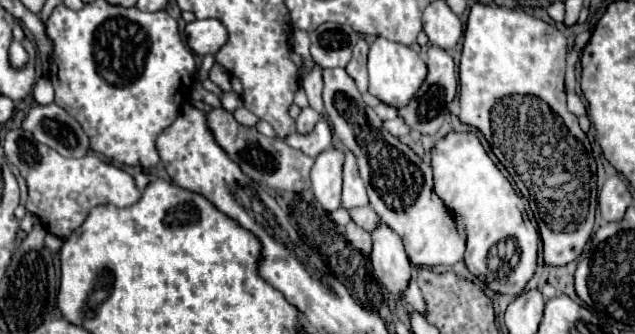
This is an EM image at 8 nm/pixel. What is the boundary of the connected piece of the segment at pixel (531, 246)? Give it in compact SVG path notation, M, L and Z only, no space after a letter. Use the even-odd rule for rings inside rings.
M449 131L443 139L439 139L433 147L433 175L435 175L435 193L443 199L447 209L457 217L459 227L463 225L467 237L465 265L467 269L479 277L489 289L499 293L519 295L527 281L533 277L537 266L538 243L540 235L525 213L525 203L515 193L511 183L503 177L497 165L489 159L483 149L479 137L471 131ZM501 239L513 239L521 249L519 263L505 279L495 279L495 275L487 267L487 251L499 243Z

